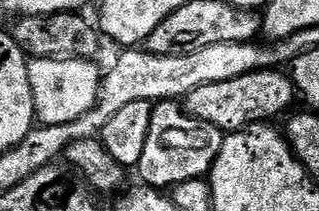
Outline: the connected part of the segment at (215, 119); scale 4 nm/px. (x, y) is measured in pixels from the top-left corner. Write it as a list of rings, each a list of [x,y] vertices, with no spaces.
[[[282,70],[249,72],[228,82],[212,82],[212,86],[196,86],[184,98],[184,107],[196,120],[221,128],[223,133],[241,132],[251,124],[273,121],[290,103],[296,100],[293,80]]]

